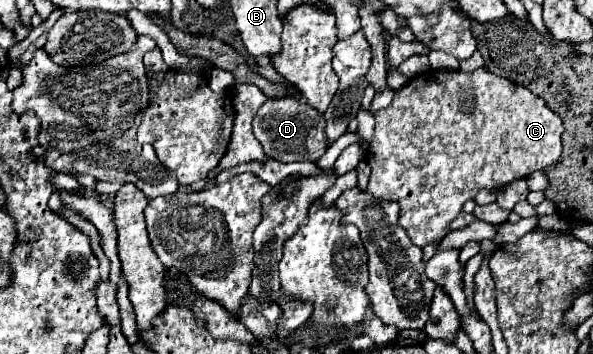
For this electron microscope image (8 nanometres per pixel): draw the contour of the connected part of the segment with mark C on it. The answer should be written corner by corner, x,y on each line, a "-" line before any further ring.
477,68
469,74
461,70
439,70
437,74
435,70
427,70
397,90
389,108
375,114
375,132
367,148
367,162
371,166
367,190
401,206
399,226
407,230
415,246
423,248
439,242
449,232
449,224
461,214
463,204
475,198
479,190
499,190
511,180
527,178
555,164
561,156
561,132
561,118
537,94
521,84
495,76
487,68

